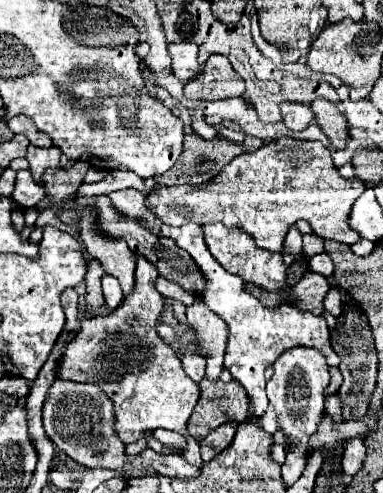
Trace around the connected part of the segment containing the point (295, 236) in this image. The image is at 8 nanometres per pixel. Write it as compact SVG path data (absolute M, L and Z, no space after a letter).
M293 225L291 229L289 229L289 235L287 235L287 241L285 241L285 247L287 247L287 251L289 253L293 253L293 257L295 257L295 263L305 263L305 255L301 253L301 239L303 239L303 235L301 235L301 231L297 229L297 225Z

